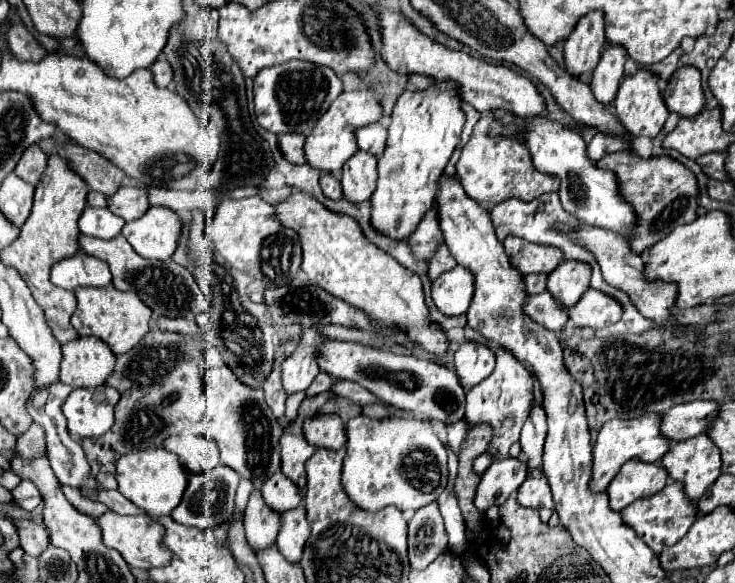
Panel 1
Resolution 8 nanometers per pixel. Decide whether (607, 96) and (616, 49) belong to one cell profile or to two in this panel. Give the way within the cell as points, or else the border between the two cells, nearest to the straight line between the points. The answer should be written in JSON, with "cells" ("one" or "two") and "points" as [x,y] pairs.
{"cells":"one","points":[[616,71]]}

